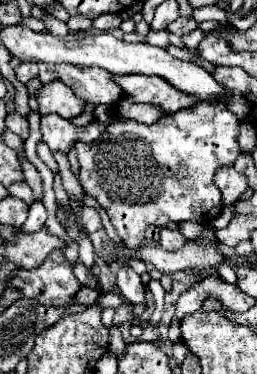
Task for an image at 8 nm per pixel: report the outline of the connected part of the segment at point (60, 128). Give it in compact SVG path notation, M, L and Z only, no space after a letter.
M56 114L42 116L40 130L42 130L42 142L48 144L48 148L52 152L64 152L64 154L68 154L70 148L78 140L92 142L98 138L98 134L82 134L82 126L72 126L72 122L64 120Z

